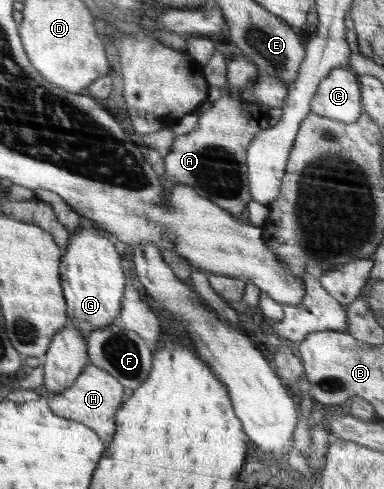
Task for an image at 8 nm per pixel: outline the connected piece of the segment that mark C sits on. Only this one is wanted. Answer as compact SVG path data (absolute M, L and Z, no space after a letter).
M335 67L318 84L310 108L322 117L351 124L363 112L360 102L358 75L347 67Z

